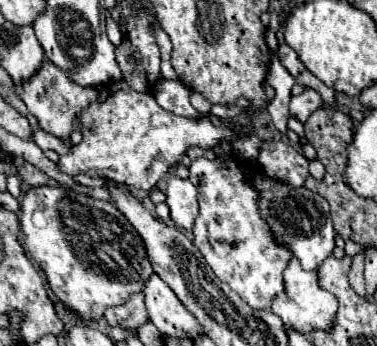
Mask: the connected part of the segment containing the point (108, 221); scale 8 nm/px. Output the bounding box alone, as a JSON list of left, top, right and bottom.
[20,186,154,322]

